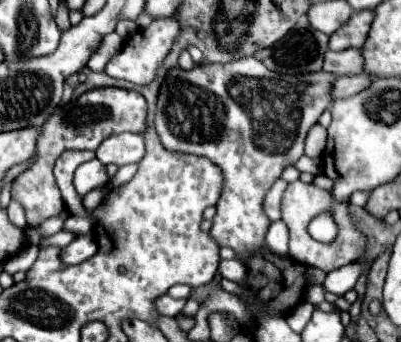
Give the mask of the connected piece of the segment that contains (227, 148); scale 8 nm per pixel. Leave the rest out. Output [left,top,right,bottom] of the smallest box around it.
[155,57,337,317]

